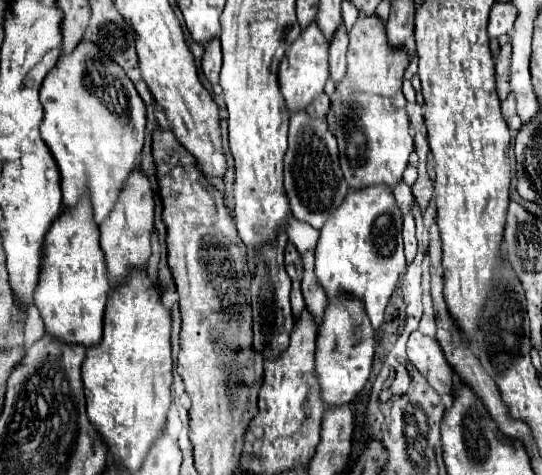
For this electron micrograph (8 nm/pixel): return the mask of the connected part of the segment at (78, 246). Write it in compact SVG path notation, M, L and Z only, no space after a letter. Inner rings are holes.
M79 204L71 212L63 210L45 236L43 250L43 276L39 276L39 288L35 288L35 306L45 322L45 334L53 336L61 344L83 346L85 350L97 346L103 336L103 316L107 302L107 270L103 260L103 250L99 246L99 226L91 220L91 208Z

